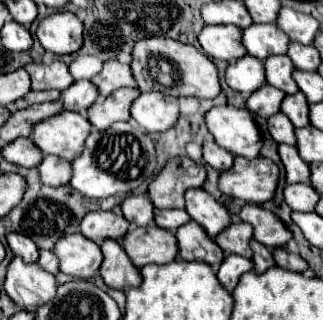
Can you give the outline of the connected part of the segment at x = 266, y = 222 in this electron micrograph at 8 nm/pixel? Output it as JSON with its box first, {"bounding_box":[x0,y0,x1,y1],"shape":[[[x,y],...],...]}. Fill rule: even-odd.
{"bounding_box":[239,205,291,247],"shape":[[[243,205],[239,219],[253,225],[253,237],[265,247],[283,247],[291,239],[291,231],[283,225],[283,221],[261,205]]]}

